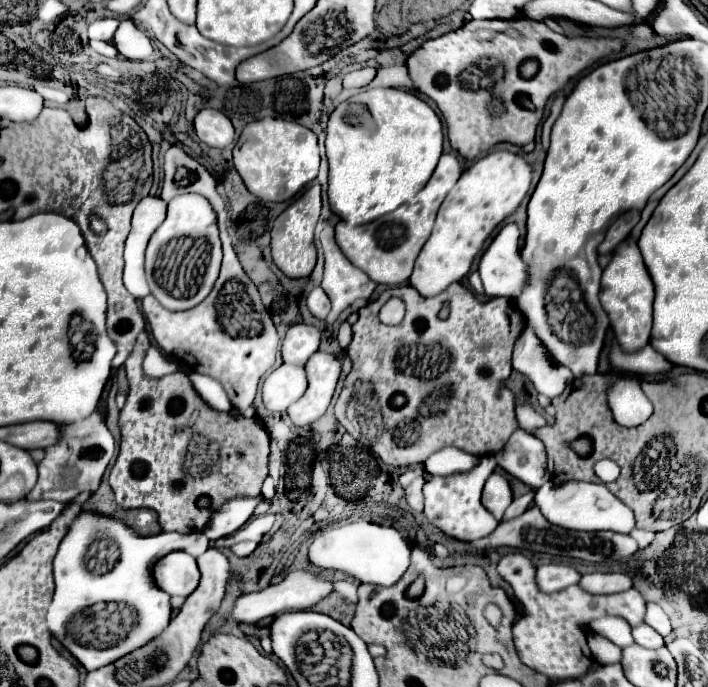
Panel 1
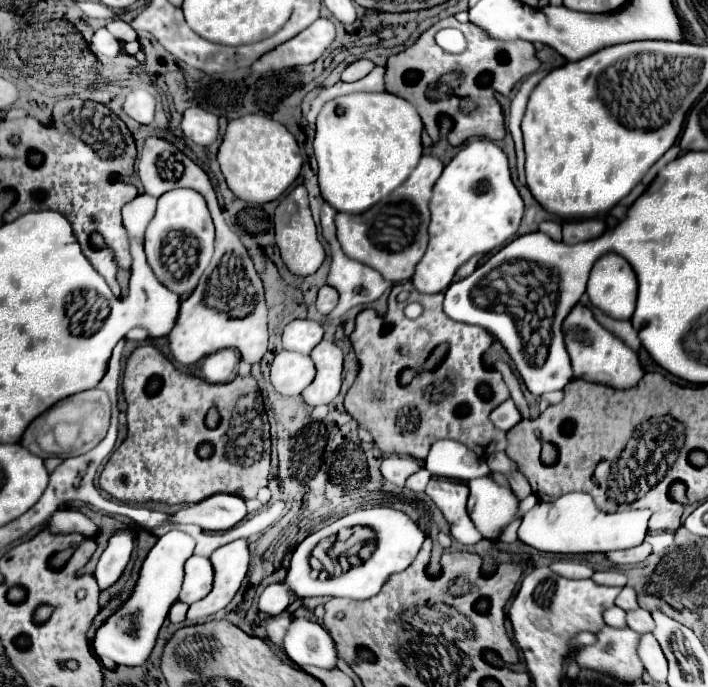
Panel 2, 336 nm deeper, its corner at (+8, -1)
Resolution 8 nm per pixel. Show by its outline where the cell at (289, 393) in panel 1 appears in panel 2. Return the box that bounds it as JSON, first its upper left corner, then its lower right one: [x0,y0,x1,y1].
[270,351,316,397]

